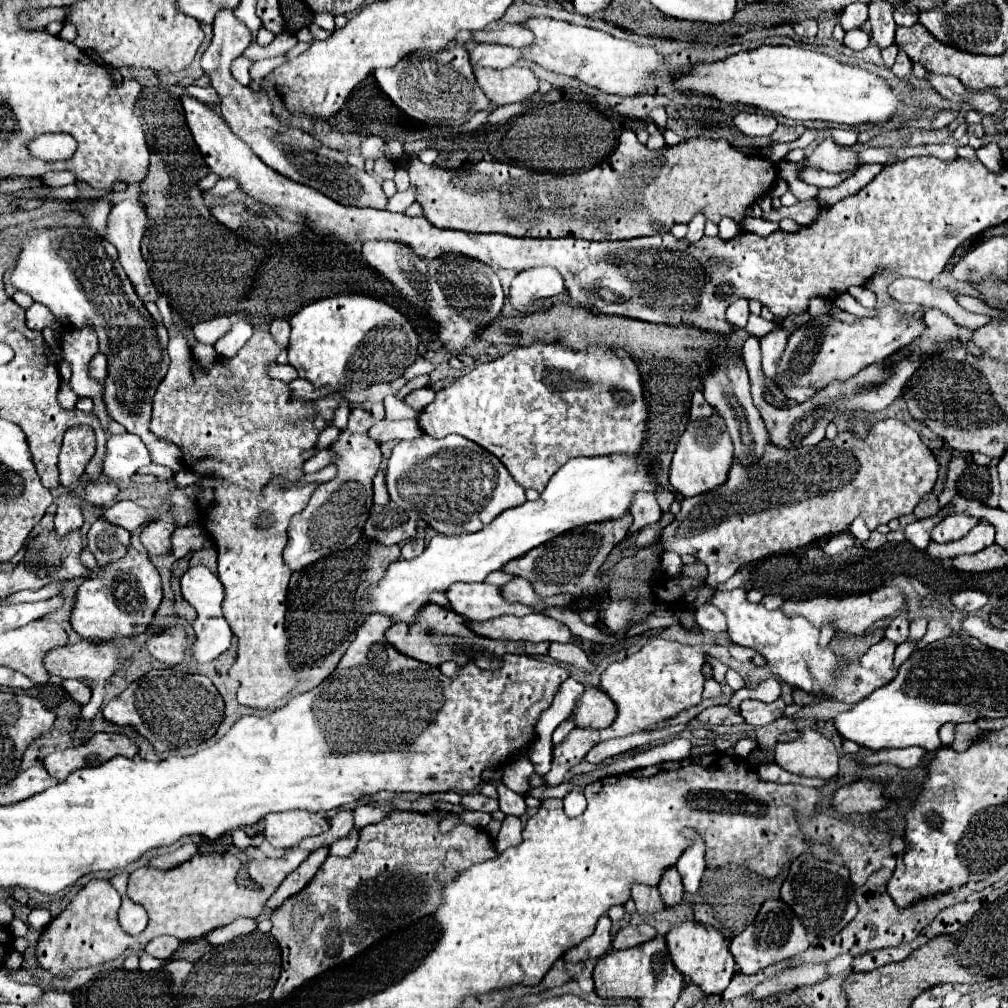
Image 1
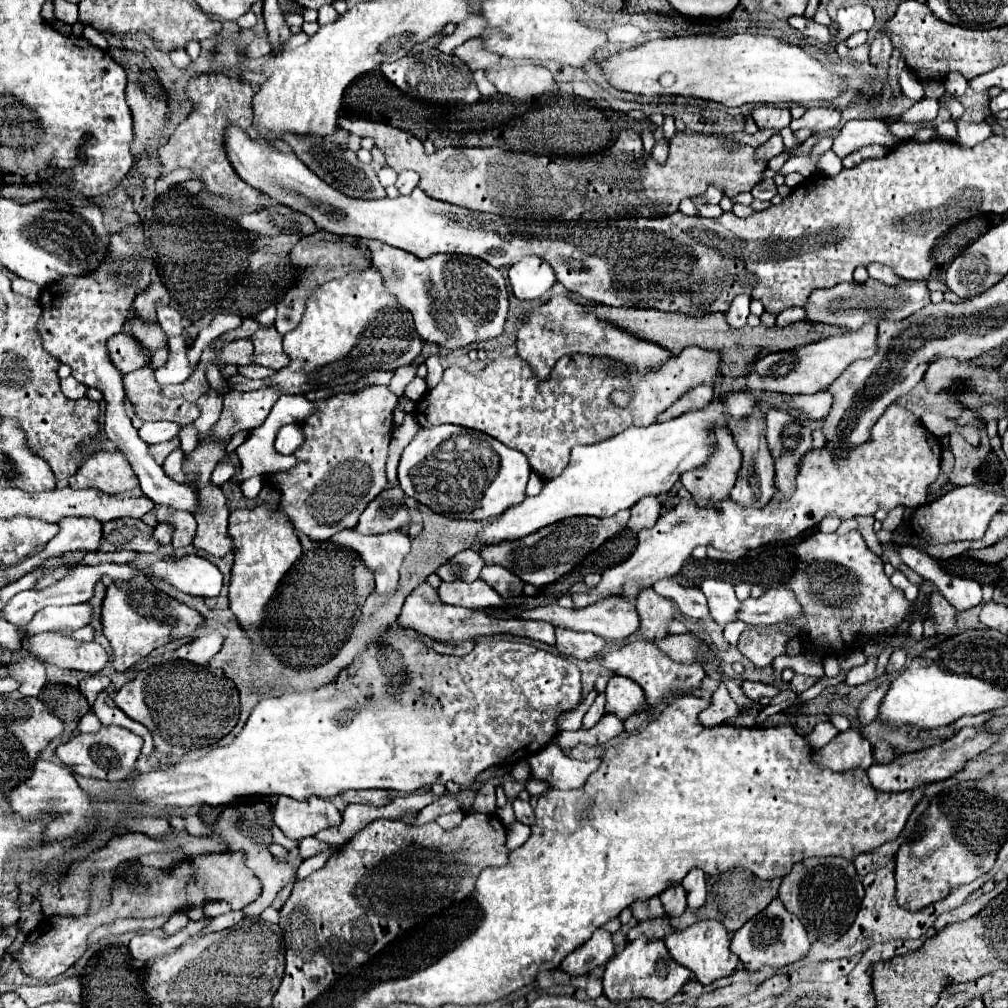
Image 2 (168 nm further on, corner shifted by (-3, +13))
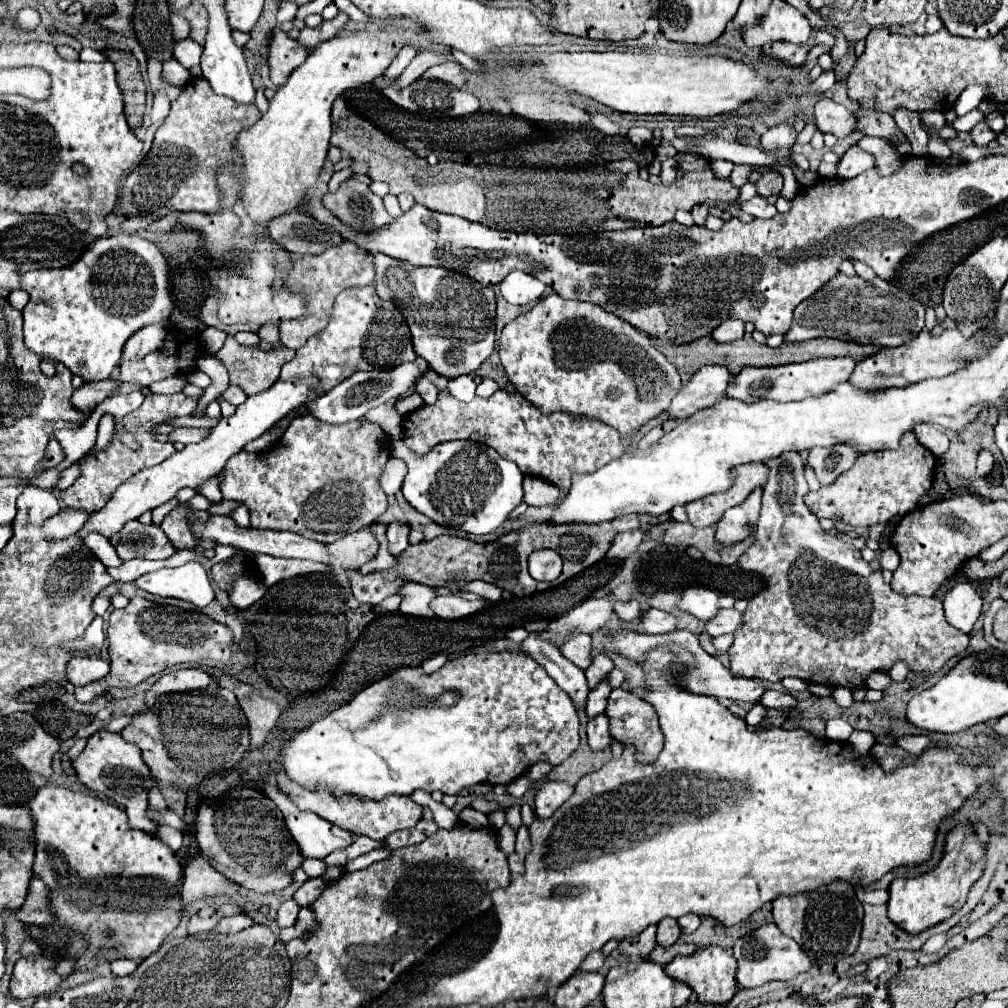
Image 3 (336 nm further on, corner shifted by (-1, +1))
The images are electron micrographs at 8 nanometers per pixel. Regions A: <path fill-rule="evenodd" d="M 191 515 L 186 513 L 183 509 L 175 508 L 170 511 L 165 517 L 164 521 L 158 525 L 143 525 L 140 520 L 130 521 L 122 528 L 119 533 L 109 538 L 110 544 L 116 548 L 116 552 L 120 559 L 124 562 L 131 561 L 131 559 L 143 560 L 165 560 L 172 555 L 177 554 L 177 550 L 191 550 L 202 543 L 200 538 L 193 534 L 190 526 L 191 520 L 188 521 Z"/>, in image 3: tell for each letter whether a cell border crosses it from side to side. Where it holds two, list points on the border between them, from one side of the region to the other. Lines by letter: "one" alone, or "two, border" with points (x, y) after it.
A: two, border (160, 526), (165, 536), (177, 549)

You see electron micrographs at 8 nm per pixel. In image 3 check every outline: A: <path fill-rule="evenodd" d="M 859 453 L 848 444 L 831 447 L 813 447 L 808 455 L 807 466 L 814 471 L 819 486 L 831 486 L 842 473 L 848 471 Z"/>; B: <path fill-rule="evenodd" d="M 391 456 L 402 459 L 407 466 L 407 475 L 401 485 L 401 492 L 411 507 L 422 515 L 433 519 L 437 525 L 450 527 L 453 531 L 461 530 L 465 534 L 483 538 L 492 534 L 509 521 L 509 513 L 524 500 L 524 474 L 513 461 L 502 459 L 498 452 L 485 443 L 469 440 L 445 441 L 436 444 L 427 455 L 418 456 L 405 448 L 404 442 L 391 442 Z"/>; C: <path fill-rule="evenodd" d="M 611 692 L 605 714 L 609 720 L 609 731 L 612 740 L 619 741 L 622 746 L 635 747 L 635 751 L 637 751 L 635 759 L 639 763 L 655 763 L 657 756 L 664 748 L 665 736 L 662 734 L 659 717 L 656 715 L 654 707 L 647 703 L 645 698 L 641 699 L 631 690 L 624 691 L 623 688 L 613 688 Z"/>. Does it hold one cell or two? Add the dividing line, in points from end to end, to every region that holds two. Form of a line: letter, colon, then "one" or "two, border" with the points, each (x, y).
A: one
B: one
C: one

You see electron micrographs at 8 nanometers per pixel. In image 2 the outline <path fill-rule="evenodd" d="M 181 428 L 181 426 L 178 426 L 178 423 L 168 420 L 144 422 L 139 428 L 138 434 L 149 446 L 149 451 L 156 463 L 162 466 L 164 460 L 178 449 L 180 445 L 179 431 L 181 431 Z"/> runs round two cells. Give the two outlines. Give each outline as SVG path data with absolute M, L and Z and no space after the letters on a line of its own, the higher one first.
M160 420L160 422L144 422L139 428L138 434L145 443L150 446L159 442L165 442L179 436L181 426L178 423L170 422L168 420Z
M176 436L174 438L170 438L170 440L167 440L165 442L159 442L157 444L151 444L149 446L149 451L156 460L156 463L162 466L162 463L164 463L164 460L176 449L178 449L180 445L180 438L179 436Z

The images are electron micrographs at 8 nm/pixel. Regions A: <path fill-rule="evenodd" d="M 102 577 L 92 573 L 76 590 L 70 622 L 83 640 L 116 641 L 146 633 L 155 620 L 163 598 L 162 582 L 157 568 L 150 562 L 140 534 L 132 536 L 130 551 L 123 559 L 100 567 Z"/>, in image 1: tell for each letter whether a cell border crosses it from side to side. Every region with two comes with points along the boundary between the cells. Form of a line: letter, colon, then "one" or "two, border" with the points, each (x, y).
A: one

